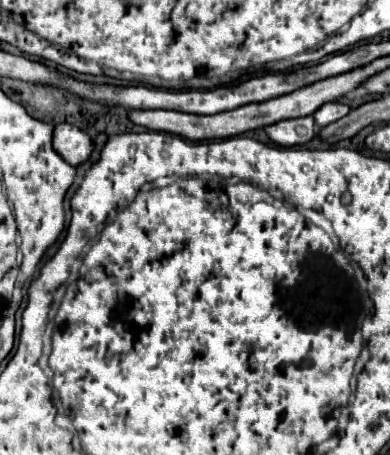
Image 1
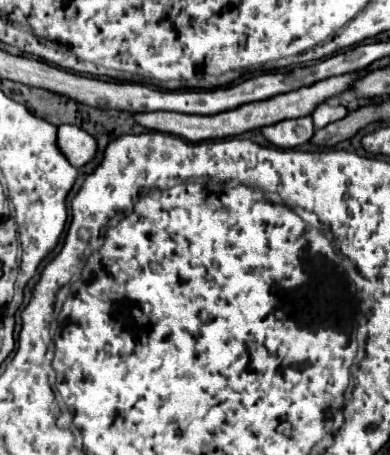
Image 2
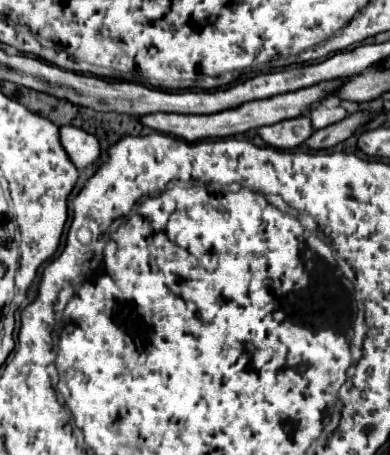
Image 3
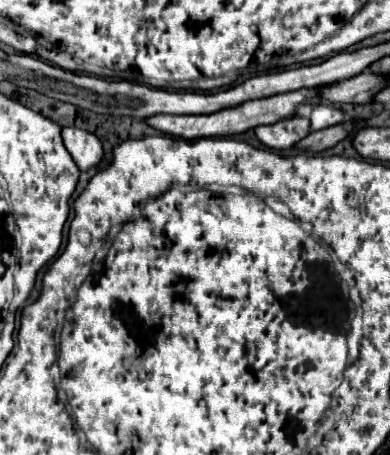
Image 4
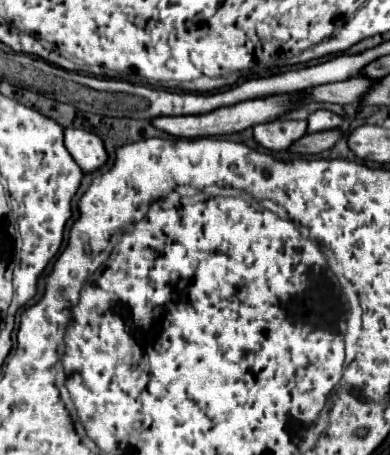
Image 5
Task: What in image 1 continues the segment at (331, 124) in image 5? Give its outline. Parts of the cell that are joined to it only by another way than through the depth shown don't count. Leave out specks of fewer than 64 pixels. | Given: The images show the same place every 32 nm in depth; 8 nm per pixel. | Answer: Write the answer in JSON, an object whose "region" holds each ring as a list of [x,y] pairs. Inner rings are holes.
{"region":[[[330,102],[330,104],[324,104],[320,110],[314,112],[314,120],[316,120],[318,128],[324,128],[330,122],[344,118],[348,112],[350,112],[350,106],[346,106],[342,102]]]}

